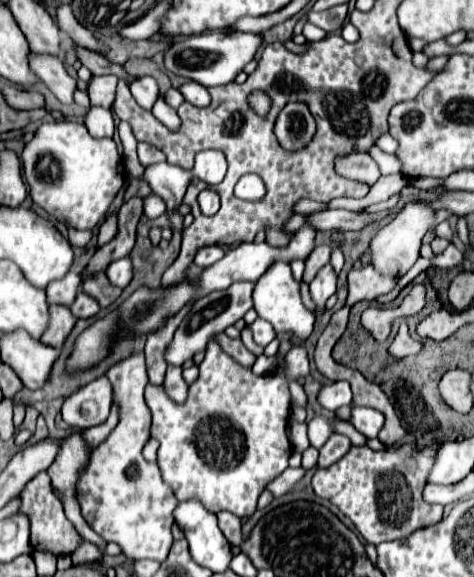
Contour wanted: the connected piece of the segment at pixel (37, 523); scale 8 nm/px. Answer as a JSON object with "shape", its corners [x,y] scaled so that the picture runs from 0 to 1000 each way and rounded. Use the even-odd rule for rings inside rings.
{"shape":[[[97,816],[80,820],[68,834],[59,834],[51,851],[42,854],[42,861],[46,861],[42,889],[55,889],[63,896],[63,910],[68,910],[63,941],[76,955],[105,955],[114,962],[143,962],[165,948],[169,927],[160,924],[156,910],[148,910],[148,903],[139,899],[139,893],[131,886],[131,872],[110,858],[105,827],[97,823]]]}

